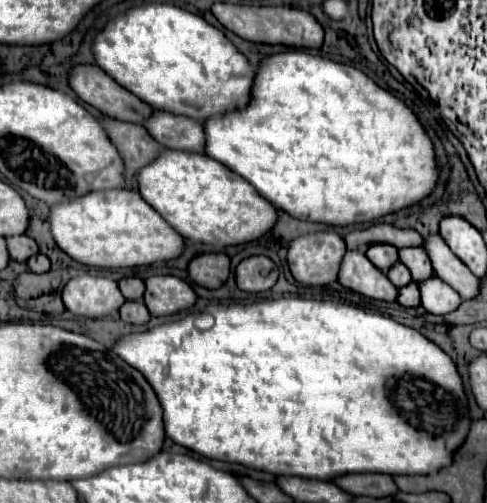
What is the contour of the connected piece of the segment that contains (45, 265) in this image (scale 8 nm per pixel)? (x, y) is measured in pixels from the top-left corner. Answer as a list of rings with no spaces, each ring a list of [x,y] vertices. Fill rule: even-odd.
[[[44,253],[32,255],[26,263],[28,263],[28,267],[30,267],[34,273],[44,273],[44,271],[50,269],[50,261],[48,261],[48,257],[46,257]]]

